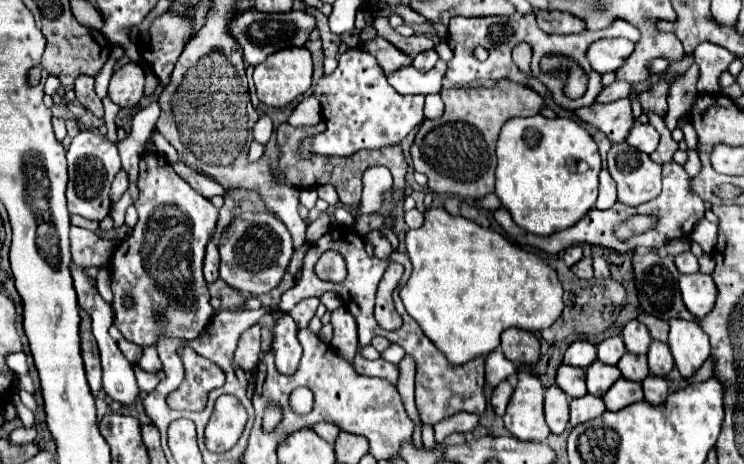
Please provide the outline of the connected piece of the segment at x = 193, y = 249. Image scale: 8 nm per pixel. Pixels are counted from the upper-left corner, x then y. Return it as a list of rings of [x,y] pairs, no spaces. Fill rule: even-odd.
[[[145,154],[139,164],[139,178],[137,178],[139,196],[135,200],[135,208],[139,212],[139,222],[135,224],[135,232],[119,242],[111,256],[111,290],[113,290],[113,324],[119,328],[125,340],[137,344],[137,346],[157,346],[159,334],[167,334],[167,338],[179,338],[179,340],[191,340],[201,334],[201,330],[207,326],[215,310],[209,304],[209,290],[207,282],[203,278],[203,258],[205,258],[205,246],[215,232],[217,222],[217,208],[197,194],[163,158],[161,154]],[[129,292],[133,296],[133,306],[125,310],[123,296]],[[159,312],[159,322],[153,318],[153,314]]]

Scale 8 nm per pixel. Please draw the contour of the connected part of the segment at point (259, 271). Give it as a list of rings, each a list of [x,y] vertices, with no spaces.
[[[251,212],[237,216],[223,230],[219,238],[219,254],[221,280],[225,280],[235,290],[261,296],[271,292],[283,280],[293,254],[293,240],[287,226],[275,214]]]

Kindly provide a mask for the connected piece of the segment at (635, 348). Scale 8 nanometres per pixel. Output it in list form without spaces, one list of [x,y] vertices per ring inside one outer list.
[[[631,320],[623,328],[623,342],[627,346],[627,352],[631,352],[631,354],[647,354],[649,344],[651,344],[651,336],[649,336],[647,326],[643,326],[637,320]]]

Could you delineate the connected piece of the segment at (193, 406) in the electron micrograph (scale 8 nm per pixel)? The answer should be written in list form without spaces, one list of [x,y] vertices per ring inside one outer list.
[[[191,348],[181,350],[185,382],[169,394],[167,402],[173,410],[201,412],[207,406],[209,392],[223,386],[225,374],[215,362],[201,358]]]

